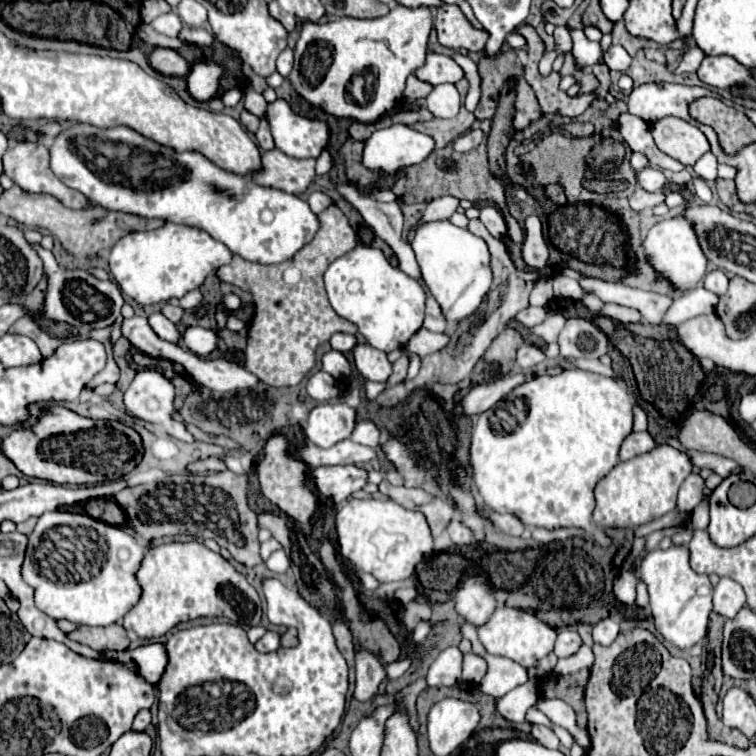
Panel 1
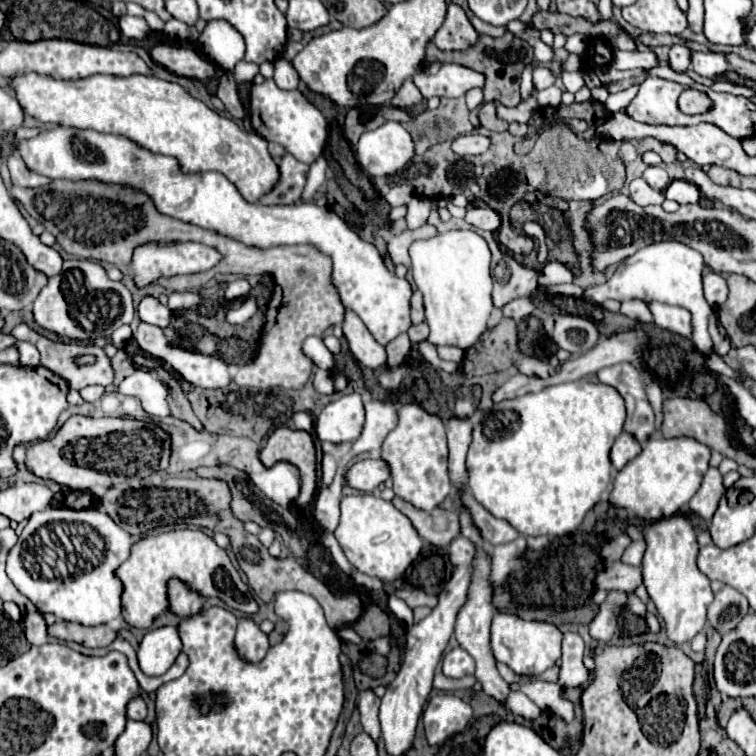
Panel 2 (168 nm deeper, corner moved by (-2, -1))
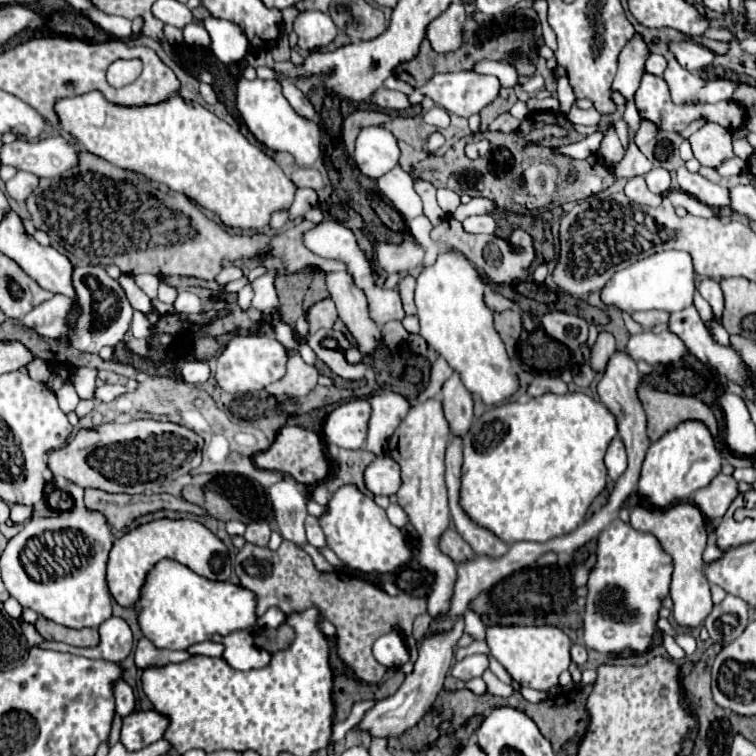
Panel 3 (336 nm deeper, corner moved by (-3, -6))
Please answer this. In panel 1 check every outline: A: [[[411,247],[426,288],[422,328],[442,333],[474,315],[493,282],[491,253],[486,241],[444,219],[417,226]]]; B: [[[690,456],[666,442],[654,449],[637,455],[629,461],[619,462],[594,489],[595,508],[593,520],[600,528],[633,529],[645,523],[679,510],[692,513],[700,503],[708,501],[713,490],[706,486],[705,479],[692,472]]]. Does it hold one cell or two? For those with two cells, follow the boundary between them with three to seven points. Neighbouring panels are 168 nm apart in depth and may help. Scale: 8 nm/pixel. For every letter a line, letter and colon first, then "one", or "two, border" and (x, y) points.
A: two, border (426, 289), (438, 304), (442, 318), (450, 327)
B: two, border (692, 472), (679, 487), (676, 495), (677, 509)

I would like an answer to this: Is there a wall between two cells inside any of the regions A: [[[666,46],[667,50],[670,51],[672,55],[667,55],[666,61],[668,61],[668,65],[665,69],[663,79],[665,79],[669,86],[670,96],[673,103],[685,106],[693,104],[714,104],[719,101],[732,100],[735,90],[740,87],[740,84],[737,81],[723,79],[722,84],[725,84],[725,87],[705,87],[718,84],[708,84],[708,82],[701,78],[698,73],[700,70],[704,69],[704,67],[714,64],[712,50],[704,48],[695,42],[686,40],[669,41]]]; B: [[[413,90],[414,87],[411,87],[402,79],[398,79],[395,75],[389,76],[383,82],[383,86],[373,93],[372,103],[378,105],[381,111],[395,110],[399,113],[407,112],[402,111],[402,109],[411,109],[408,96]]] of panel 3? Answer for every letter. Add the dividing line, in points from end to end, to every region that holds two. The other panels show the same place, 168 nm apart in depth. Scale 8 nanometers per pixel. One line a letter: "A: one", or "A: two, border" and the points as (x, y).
A: two, border (672, 53), (674, 58), (685, 69), (697, 73)
B: two, border (383, 86), (400, 90), (408, 95)

